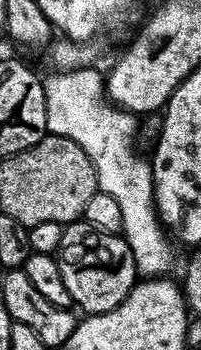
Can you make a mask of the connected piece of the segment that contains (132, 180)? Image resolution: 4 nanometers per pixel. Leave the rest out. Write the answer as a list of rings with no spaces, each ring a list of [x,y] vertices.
[[[84,68],[78,70],[64,70],[62,72],[51,72],[51,77],[48,76],[44,81],[44,107],[48,111],[48,123],[46,124],[47,134],[55,133],[61,137],[67,137],[72,139],[72,143],[80,143],[80,147],[84,147],[84,155],[88,155],[88,159],[92,159],[92,163],[96,167],[96,179],[98,180],[99,190],[108,195],[112,195],[112,199],[116,199],[116,203],[120,206],[120,215],[124,215],[124,223],[122,224],[121,236],[125,237],[128,247],[132,251],[132,259],[136,263],[139,274],[143,278],[149,279],[151,277],[166,277],[174,269],[174,248],[176,248],[175,242],[172,240],[169,232],[164,228],[162,220],[158,217],[158,208],[154,205],[154,171],[149,160],[146,161],[138,154],[138,149],[134,146],[134,136],[138,133],[138,121],[139,118],[135,114],[130,113],[127,109],[120,109],[115,107],[108,100],[106,95],[106,79],[100,72],[97,73],[97,68]]]

